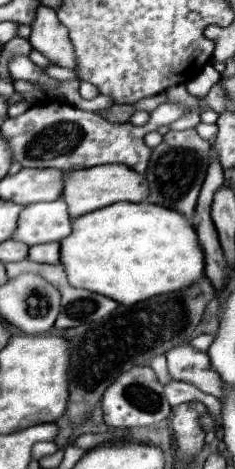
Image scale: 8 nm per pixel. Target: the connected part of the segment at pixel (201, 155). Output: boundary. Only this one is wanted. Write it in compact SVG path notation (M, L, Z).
M194 129L168 131L168 133L176 133L176 137L166 137L166 135L162 137L162 143L152 149L150 165L146 169L146 179L150 183L148 201L164 205L164 207L174 207L186 217L192 217L202 181L206 179L210 143L198 137Z

